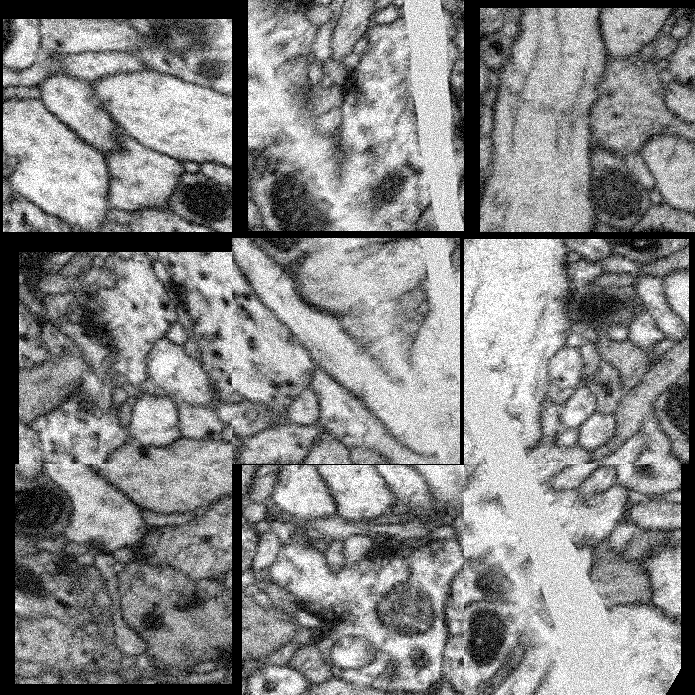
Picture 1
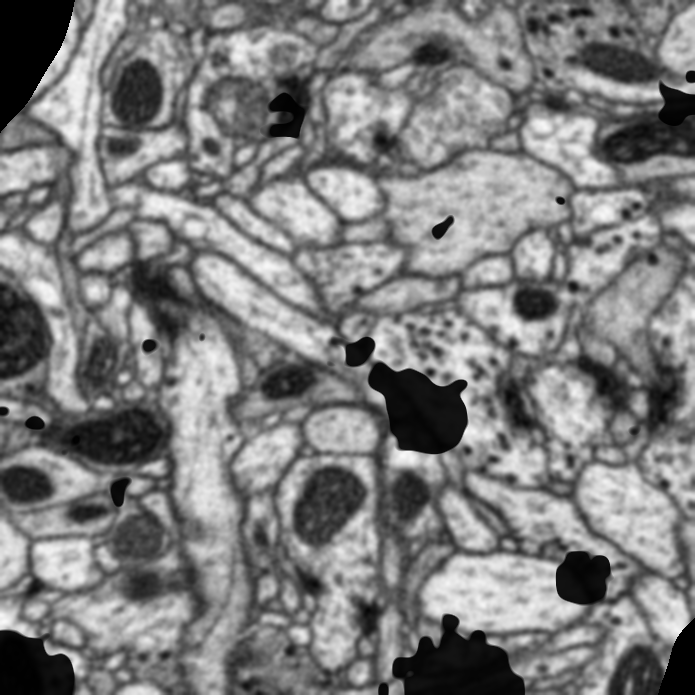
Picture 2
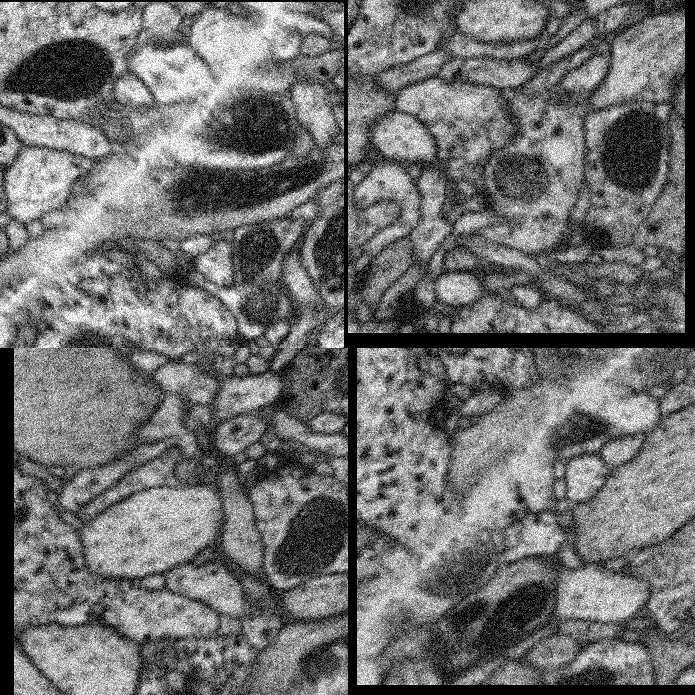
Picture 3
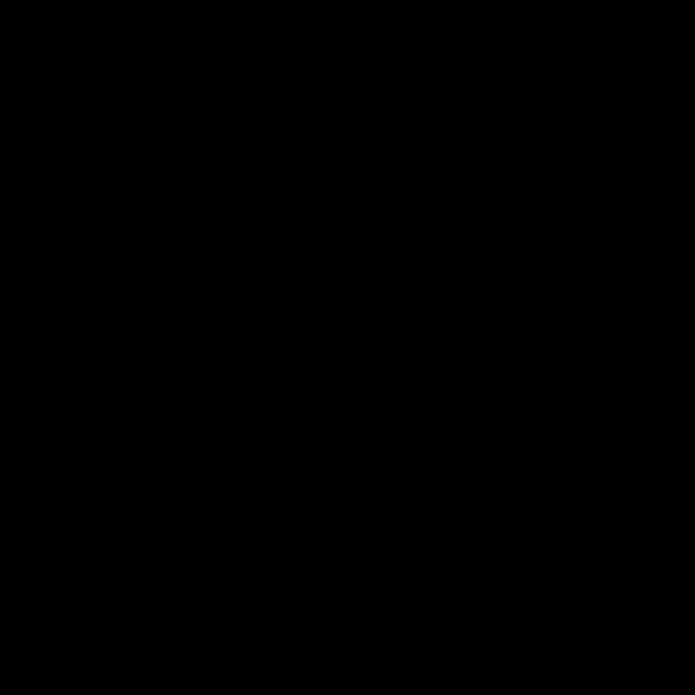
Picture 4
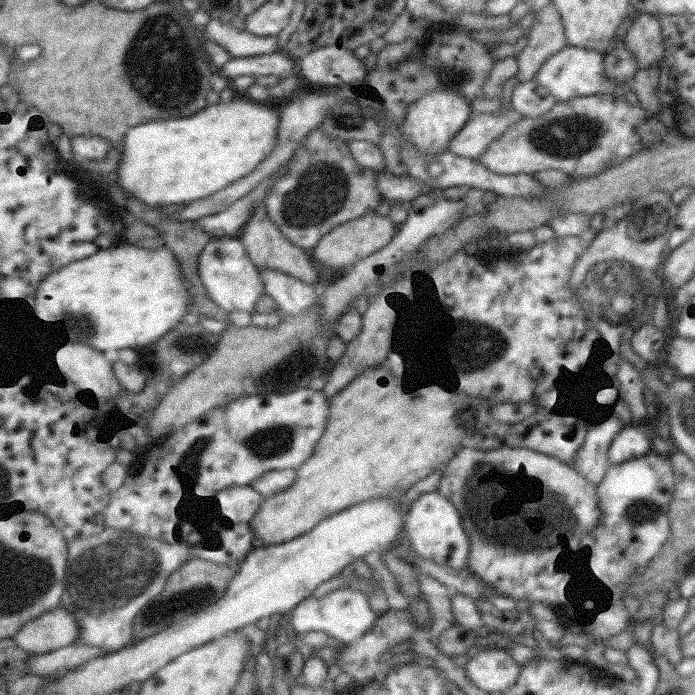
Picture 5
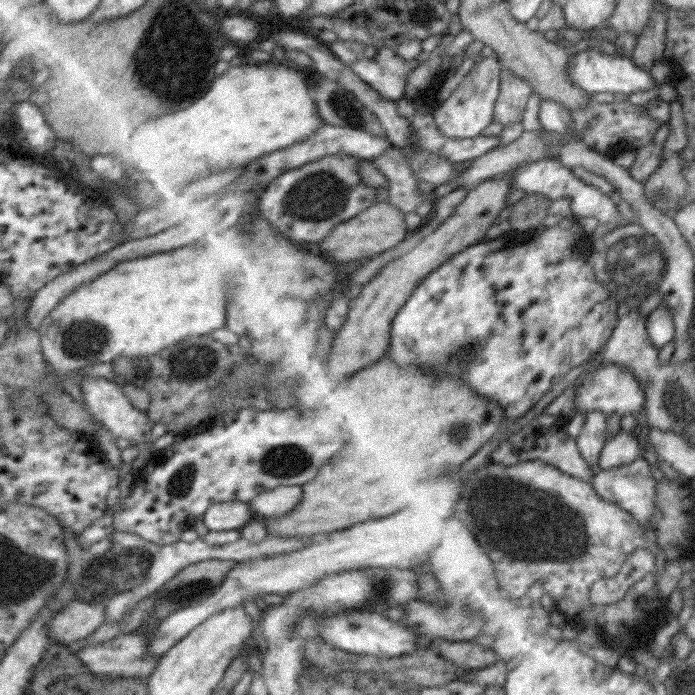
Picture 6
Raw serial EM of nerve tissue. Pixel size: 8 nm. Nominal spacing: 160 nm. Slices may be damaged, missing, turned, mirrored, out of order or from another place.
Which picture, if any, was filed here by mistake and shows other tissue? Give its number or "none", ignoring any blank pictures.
none

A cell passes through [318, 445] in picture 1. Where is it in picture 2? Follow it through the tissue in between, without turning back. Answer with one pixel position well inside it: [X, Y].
[288, 203]

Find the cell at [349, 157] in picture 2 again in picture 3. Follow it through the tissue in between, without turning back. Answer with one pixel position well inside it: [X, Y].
[387, 180]

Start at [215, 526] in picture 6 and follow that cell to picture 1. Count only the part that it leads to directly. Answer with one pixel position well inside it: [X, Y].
[154, 419]

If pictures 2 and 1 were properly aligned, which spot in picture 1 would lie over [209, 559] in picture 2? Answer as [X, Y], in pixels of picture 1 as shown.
[548, 154]

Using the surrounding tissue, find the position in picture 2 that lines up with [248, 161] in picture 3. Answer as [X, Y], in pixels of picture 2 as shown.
[58, 462]

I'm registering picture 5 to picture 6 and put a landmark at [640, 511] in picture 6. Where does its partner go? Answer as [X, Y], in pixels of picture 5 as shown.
[651, 512]

